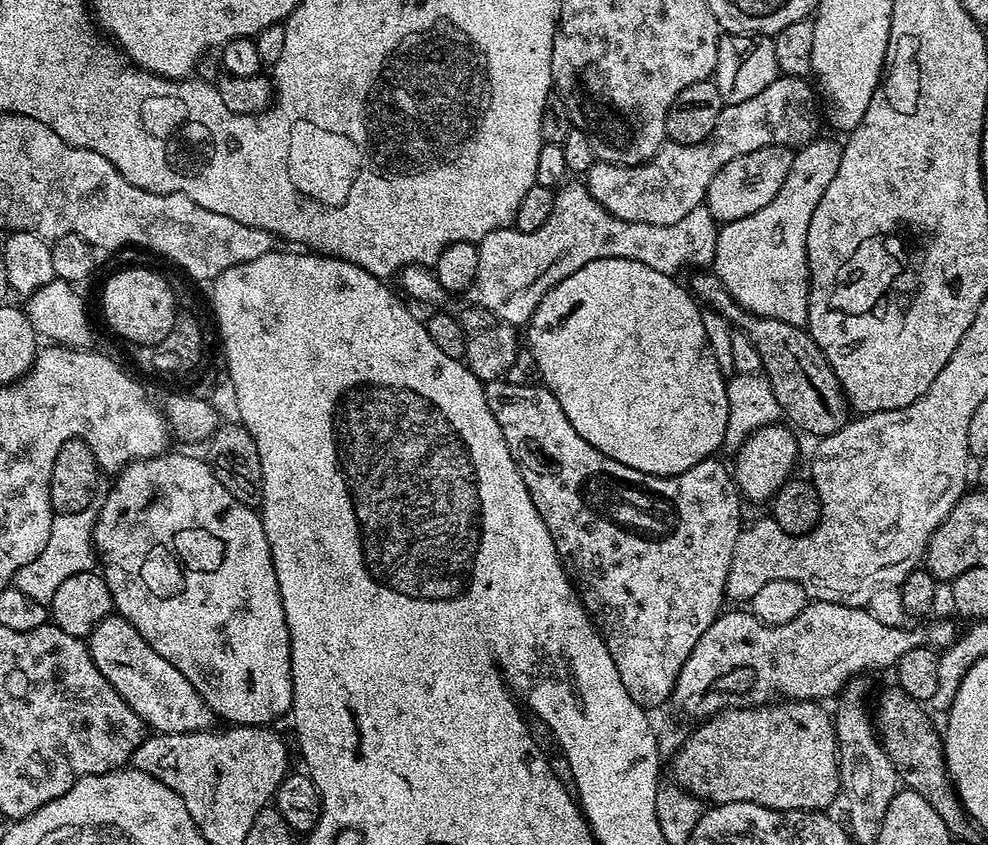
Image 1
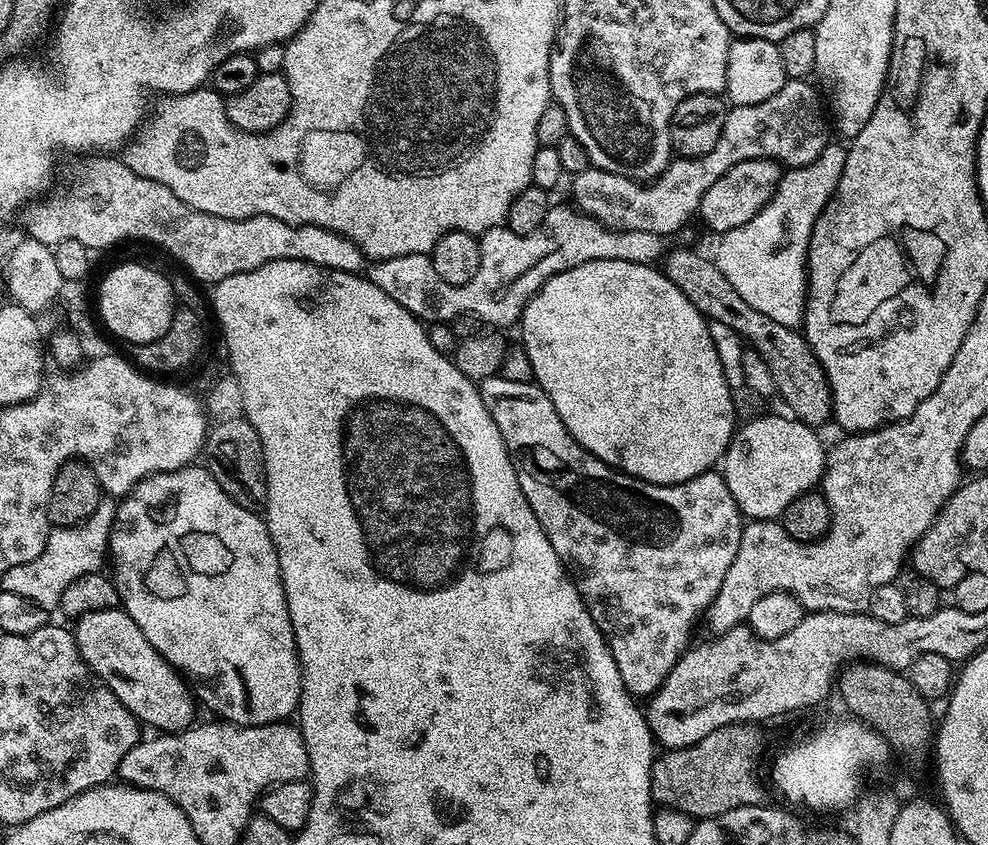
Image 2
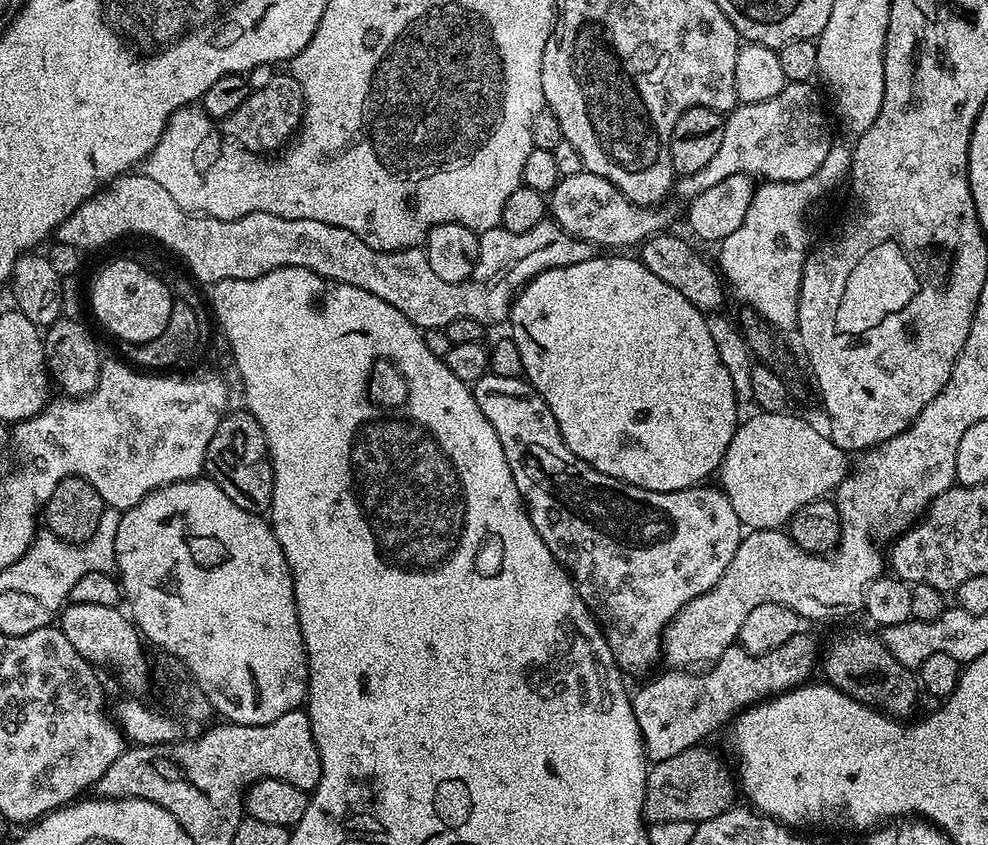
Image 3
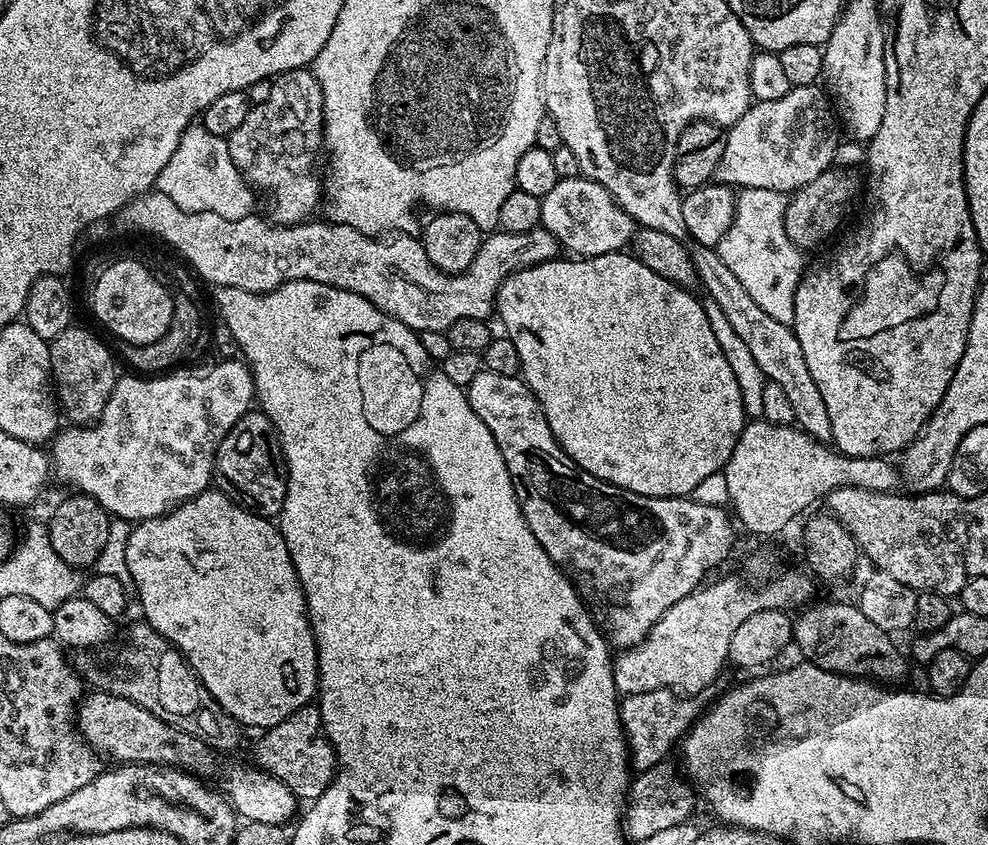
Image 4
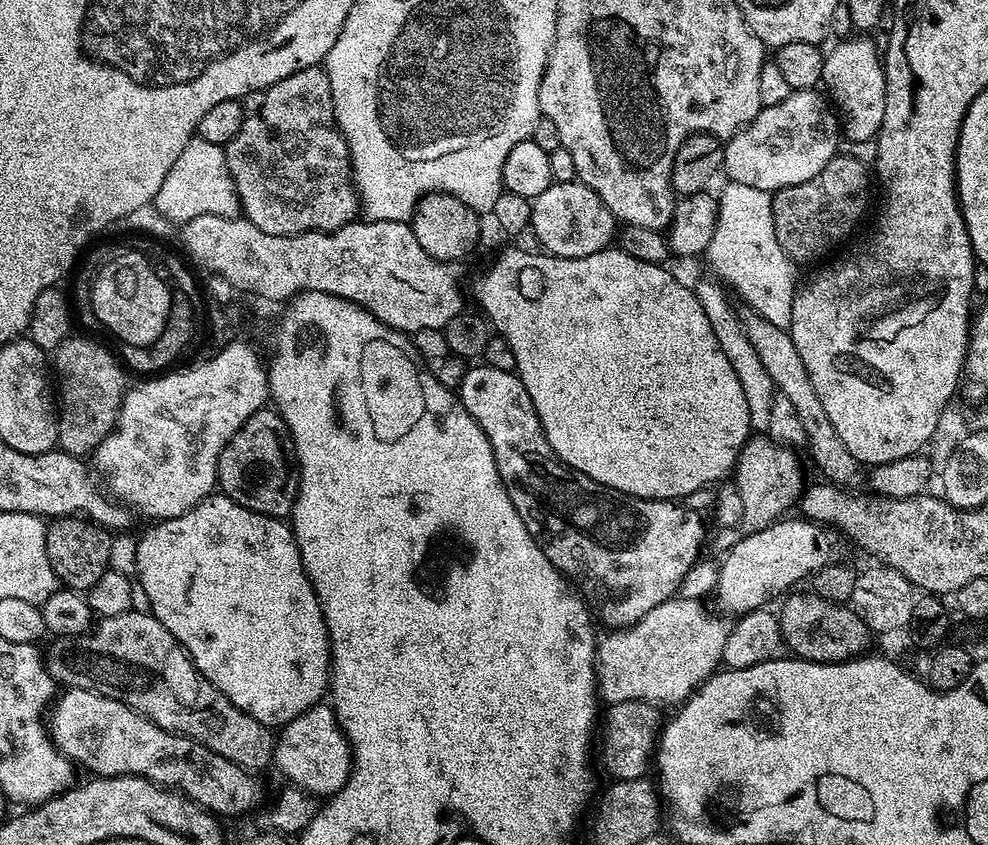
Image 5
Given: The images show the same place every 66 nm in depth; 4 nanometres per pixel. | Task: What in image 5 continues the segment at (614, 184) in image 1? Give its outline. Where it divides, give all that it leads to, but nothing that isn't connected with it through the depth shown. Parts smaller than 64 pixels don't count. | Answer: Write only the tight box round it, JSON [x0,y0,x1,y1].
[530,88,842,258]

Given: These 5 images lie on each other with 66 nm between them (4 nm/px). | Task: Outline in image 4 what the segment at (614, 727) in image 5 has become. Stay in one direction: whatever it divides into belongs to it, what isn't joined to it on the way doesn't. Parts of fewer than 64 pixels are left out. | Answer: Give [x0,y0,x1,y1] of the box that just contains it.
[620,688,702,773]

